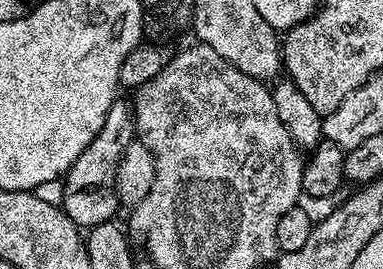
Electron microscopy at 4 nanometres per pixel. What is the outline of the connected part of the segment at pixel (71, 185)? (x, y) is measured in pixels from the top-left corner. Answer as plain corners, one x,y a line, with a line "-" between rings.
124,98
117,99
116,103
110,106
106,122
102,122
102,130
98,130
94,142
90,142
90,146
86,146
82,154
78,154
76,161
68,167
68,171
62,177
64,181
62,207
64,213
76,223
77,228
87,230
102,222
117,219
116,211
121,211
122,208
116,185
118,166
122,162
126,146
130,146
137,136
133,105
131,103
128,105

